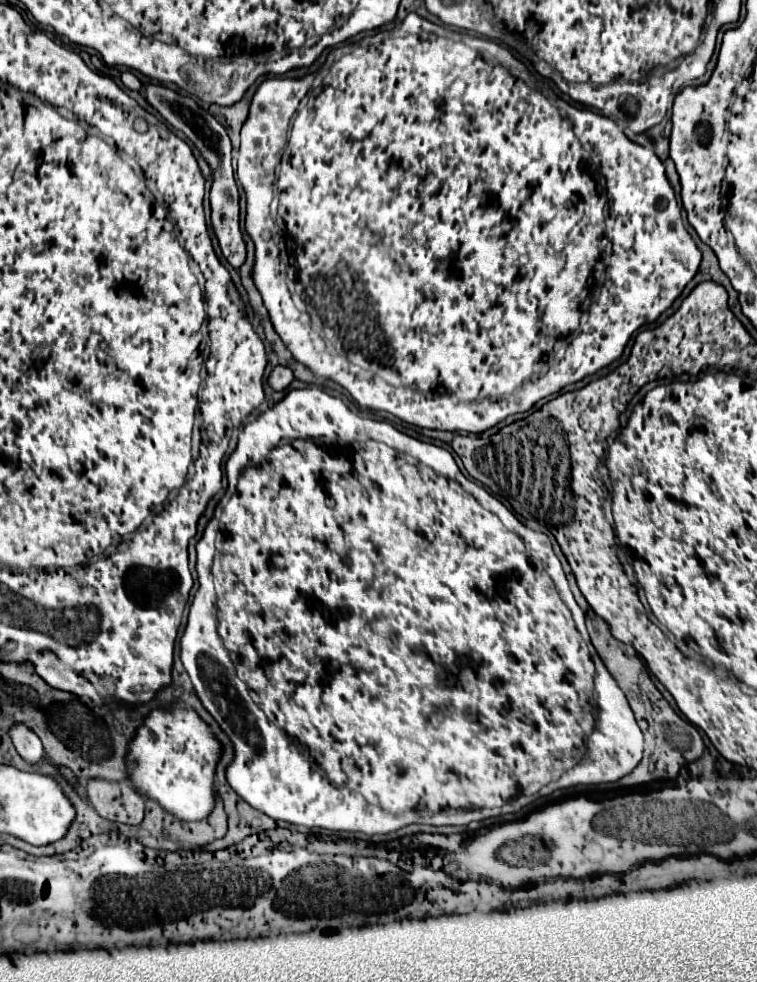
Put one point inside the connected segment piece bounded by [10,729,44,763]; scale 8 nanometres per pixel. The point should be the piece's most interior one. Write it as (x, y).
(30, 748)

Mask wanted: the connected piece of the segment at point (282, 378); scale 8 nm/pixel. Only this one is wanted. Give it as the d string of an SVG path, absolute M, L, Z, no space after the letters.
M276 365L272 369L272 373L268 375L268 385L274 391L284 391L292 381L294 381L294 373L288 367L284 367L284 365Z

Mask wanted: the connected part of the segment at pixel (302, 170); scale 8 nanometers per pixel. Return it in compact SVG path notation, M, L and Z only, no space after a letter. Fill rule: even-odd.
M410 13L410 15L408 15L408 19L404 21L402 29L404 29L404 31L402 31L404 35L390 35L390 37L388 37L388 35L382 35L382 33L374 33L374 35L368 35L368 37L360 39L358 43L346 45L344 49L348 49L348 51L346 51L340 59L332 61L332 65L330 65L330 69L328 69L328 73L326 73L322 85L318 85L318 87L314 87L314 89L312 89L314 75L307 74L305 77L300 77L300 79L290 79L290 77L272 77L272 79L266 79L266 81L262 81L262 85L258 87L258 91L254 93L254 99L252 99L252 103L250 103L248 119L246 119L244 125L242 125L242 145L240 145L240 157L238 157L238 169L236 169L236 175L238 175L238 179L240 179L242 187L244 187L244 193L246 193L246 211L248 211L248 213L246 213L246 231L248 231L248 235L252 237L252 241L254 241L254 245L256 245L256 253L254 253L256 259L254 259L254 267L252 267L252 279L254 279L256 289L260 291L260 295L262 295L262 299L264 299L264 307L266 307L268 313L270 313L270 321L272 321L276 333L280 335L280 339L284 341L284 345L290 349L290 353L294 355L294 359L300 361L300 363L304 363L304 365L306 365L312 373L316 373L318 377L332 379L332 381L336 381L338 385L342 385L342 387L352 395L352 399L354 399L360 407L372 409L372 411L386 411L386 413L392 413L394 417L398 417L398 419L402 419L402 421L406 421L406 423L412 423L412 425L416 425L416 427L442 429L442 431L456 431L456 433L458 433L458 431L462 431L462 433L482 433L482 431L494 427L496 423L504 421L508 415L528 411L536 401L540 401L540 399L544 399L544 397L550 397L550 395L558 393L562 387L572 385L572 383L576 383L576 381L580 381L580 379L584 379L584 377L588 377L588 375L594 375L596 371L600 371L600 369L612 365L614 361L618 361L618 359L622 357L624 347L626 347L626 343L630 341L632 333L634 333L636 329L644 327L646 323L654 323L666 309L670 309L670 307L674 305L674 301L680 297L680 293L684 291L684 287L686 287L686 285L694 279L694 275L698 273L698 267L700 267L700 263L702 263L702 253L700 253L700 249L696 247L696 243L694 243L694 239L690 237L690 233L688 233L688 231L684 229L684 225L682 225L682 215L680 215L682 209L678 207L678 199L676 199L674 187L670 185L670 181L668 181L668 177L666 177L666 169L664 169L662 159L660 159L654 151L644 149L642 145L630 141L630 139L624 135L624 131L622 131L610 117L606 117L606 115L602 115L602 113L596 113L596 111L590 111L590 109L578 109L578 107L568 107L568 119L562 117L560 111L558 111L558 107L552 105L550 99L548 99L542 91L538 91L538 89L526 85L526 81L514 77L504 65L498 65L498 63L494 63L492 59L480 57L480 53L478 53L476 49L468 47L466 43L462 43L462 41L458 41L458 39L452 39L452 37L438 37L438 35L430 33L430 31L448 31L448 29L442 27L442 25L434 25L434 23L430 23L428 19L424 19L424 17L416 15L416 13ZM306 91L310 91L308 103L298 111L296 119L294 119L294 125L292 125L292 131L290 131L290 137L288 137L290 119L292 119L294 111L298 109L298 103L300 103L300 99L306 95ZM570 121L572 121L572 123L582 123L582 131L574 131L574 129L570 127ZM582 146L584 149L590 150L589 164L592 167L590 169L588 169L588 165L586 165ZM278 161L280 161L280 177L278 177L278 191L280 191L280 195L278 195L278 197L280 197L280 215L282 215L282 221L284 221L282 245L284 245L286 253L288 253L290 259L292 259L290 263L292 263L294 269L296 269L296 275L292 277L292 283L290 283L290 287L294 287L294 299L292 299L292 293L288 291L288 285L286 285L286 281L284 281L284 277L280 275L280 269L278 269L278 245L276 245L276 243L278 243L278 227L276 227L276 223L274 223L274 219L272 219L272 215L270 215L270 203L272 203L272 191L274 191L272 187L274 187L274 179L276 179L276 177L274 177L274 169L276 169ZM598 174L606 177L604 186L601 186L598 180L596 180ZM604 236L612 241L612 259L610 259L610 263L608 263L608 267L606 267L606 277L608 277L608 281L606 281L606 285L604 285L602 291L600 291L600 299L590 305L590 295L592 295L592 289L594 289L594 265L596 265L596 261L602 257L602 253L604 253L604 249L606 249L606 243L608 243L608 241L604 239ZM338 243L342 243L342 263L338 263ZM328 295L330 295L332 303L336 305L336 317L334 317L334 325L332 325L332 335L320 335L322 345L316 343L316 347L314 347L314 341L318 341L318 337L316 337L318 331L314 331L312 321L318 321L318 315L320 315L320 313L322 313L324 317L328 317L328 313L330 313L332 307L334 307L334 305L330 305ZM336 323L340 323L340 325L342 325L342 323L352 323L352 327L354 327L356 331L354 331L354 329L348 329L348 327L338 327ZM556 349L558 349L558 353L564 349L564 359L560 359L560 355L556 357Z

